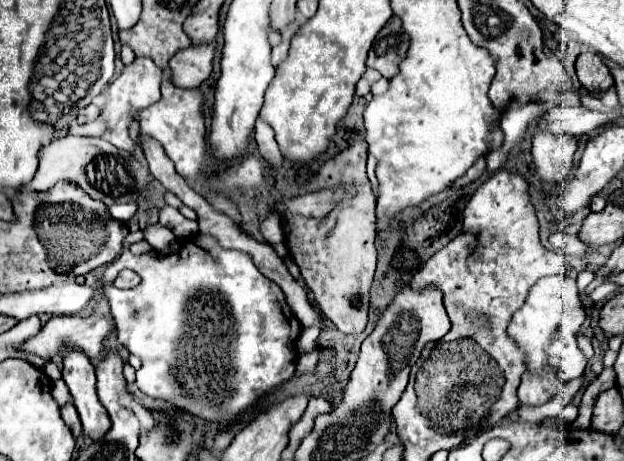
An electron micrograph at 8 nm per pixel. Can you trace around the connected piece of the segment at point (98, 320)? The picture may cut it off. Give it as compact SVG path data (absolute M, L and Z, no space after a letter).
M105 295L101 297L101 303L93 309L93 313L89 317L53 317L41 331L37 337L32 337L29 341L25 342L23 345L23 351L33 353L34 355L39 355L45 357L45 359L52 359L61 349L62 346L67 348L79 347L81 351L85 351L85 355L97 363L103 359L105 355L105 339L109 337L109 333L115 331L115 319L109 311L109 303L105 299Z

